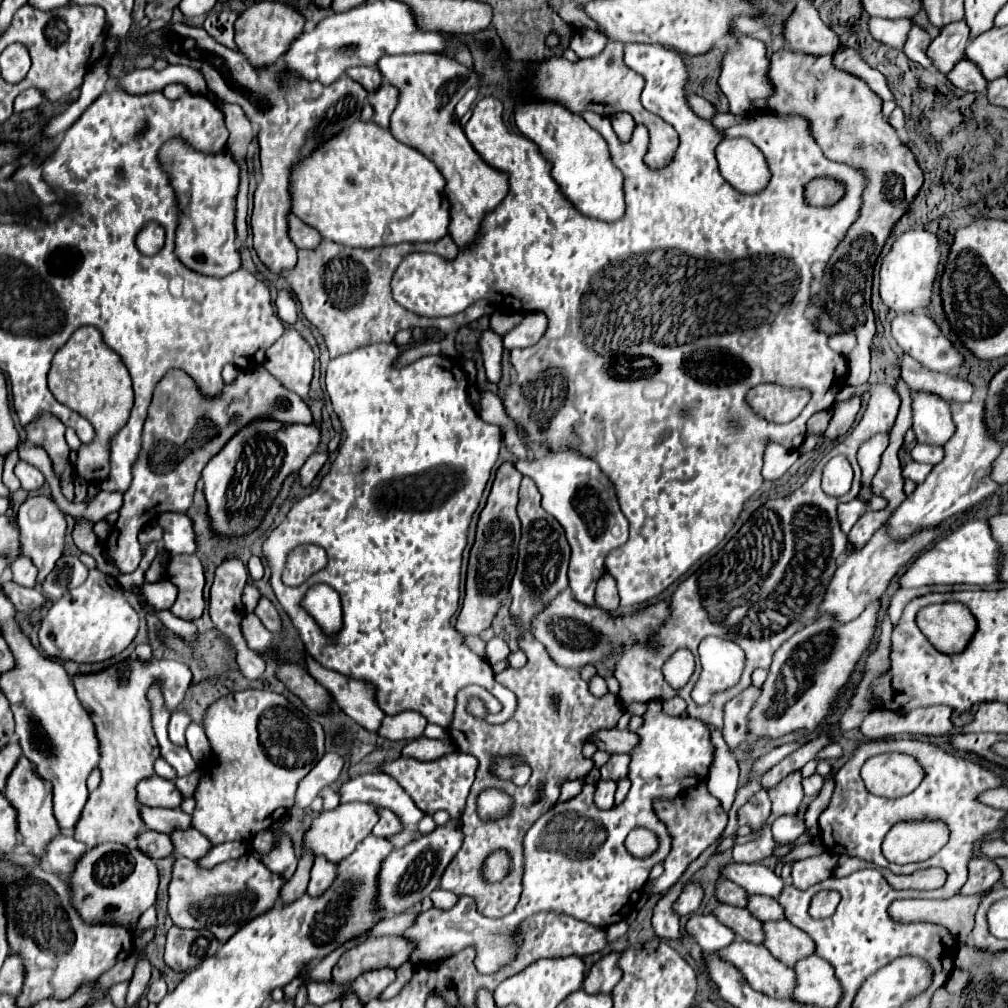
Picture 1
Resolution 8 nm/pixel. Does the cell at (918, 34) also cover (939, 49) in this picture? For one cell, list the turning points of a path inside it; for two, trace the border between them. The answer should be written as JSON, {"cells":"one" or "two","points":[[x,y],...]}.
{"cells":"two","points":[[931,41],[930,46],[927,50],[927,54],[930,56],[930,59],[932,59],[932,61],[935,63],[936,69]]}

